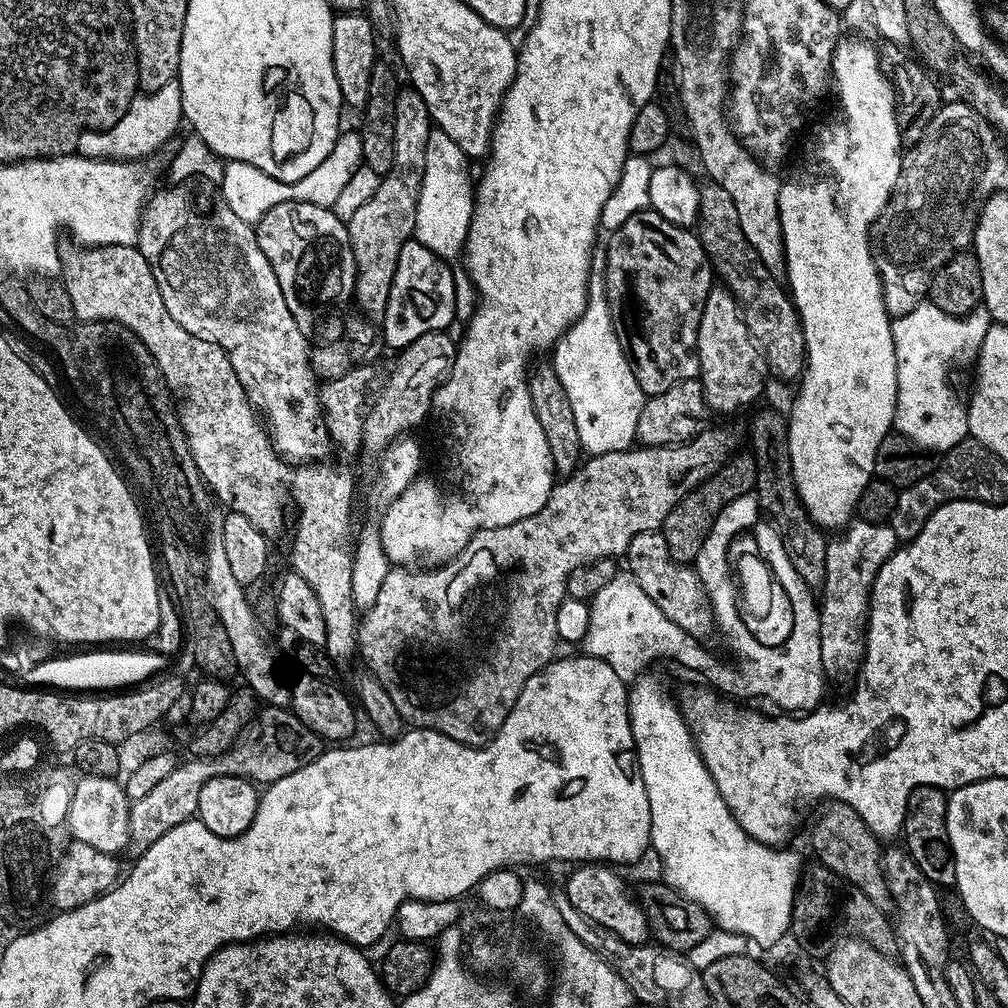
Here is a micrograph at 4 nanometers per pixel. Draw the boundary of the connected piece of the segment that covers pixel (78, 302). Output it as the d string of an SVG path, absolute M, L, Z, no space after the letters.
M111 244L101 248L75 247L61 247L60 262L62 283L66 286L66 290L70 290L70 302L74 302L76 320L125 324L130 331L138 334L138 338L150 350L169 385L176 390L184 388L184 404L182 400L182 407L179 409L180 424L184 427L184 433L188 435L192 457L209 492L221 505L225 504L228 512L237 512L250 518L250 522L263 528L265 533L272 534L275 528L282 527L284 499L288 496L288 484L284 481L285 465L272 464L274 449L269 429L262 423L249 393L237 378L227 352L213 340L203 340L190 334L190 330L182 330L182 326L178 326L178 322L170 318L170 310L166 310L162 302L160 281L152 273L152 267L148 265L148 259L140 253L139 247L130 244L126 246Z

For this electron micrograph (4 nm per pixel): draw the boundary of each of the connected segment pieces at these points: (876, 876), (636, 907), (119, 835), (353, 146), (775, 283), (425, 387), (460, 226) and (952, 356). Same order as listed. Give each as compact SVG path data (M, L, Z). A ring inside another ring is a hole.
M832 802L820 812L820 817L812 824L812 848L819 863L836 873L851 887L862 890L866 898L883 905L889 899L888 878L884 874L881 841L868 829L866 822L854 810L854 806Z
M584 862L573 867L566 879L568 901L579 910L587 920L599 924L627 944L646 944L650 940L650 927L644 907L639 899L628 889L628 884L619 876L615 867L604 862Z
M81 775L77 779L68 807L68 831L71 839L86 842L94 846L94 850L120 854L123 848L129 847L132 838L131 809L132 805L119 779L111 776Z
M344 130L341 131L334 150L330 150L330 154L326 154L326 162L322 162L322 166L310 170L310 174L306 174L306 178L302 178L298 182L293 184L282 182L278 178L270 178L270 174L266 174L258 166L229 160L224 165L224 174L219 177L218 185L220 184L221 190L219 189L219 191L222 193L222 198L234 210L234 214L238 214L242 218L242 222L255 226L264 217L266 210L278 206L278 202L301 200L302 202L314 202L323 208L332 208L338 199L338 194L345 189L346 182L354 177L355 172L363 164L363 138L359 131Z
M711 182L705 183L699 191L698 235L700 243L708 251L715 275L722 276L723 285L735 294L750 334L756 339L760 351L768 361L771 375L793 382L799 381L806 367L804 331L800 325L800 315L792 304L791 295L786 291L785 285L773 276L762 262L762 258L758 258L754 246L746 242L746 234L742 234L742 222L738 222L738 210L734 210L730 194L726 194L722 186Z
M451 331L422 334L413 344L399 353L400 361L388 376L388 381L375 393L364 417L363 447L383 450L401 439L411 428L416 428L432 412L432 399L437 388L444 383L452 362L456 358L457 341L452 341Z
M433 130L426 142L426 170L416 207L415 239L440 259L459 261L468 241L474 203L474 176L468 173L470 157L445 132Z
M931 302L919 304L910 314L895 317L892 322L894 334L894 358L898 358L898 398L894 428L899 435L933 454L948 452L958 442L969 439L968 410L965 401L956 397L952 389L952 371L956 364L971 365L977 359L982 342L990 327L990 317L983 306L977 306L966 316L951 316L946 310L938 310Z

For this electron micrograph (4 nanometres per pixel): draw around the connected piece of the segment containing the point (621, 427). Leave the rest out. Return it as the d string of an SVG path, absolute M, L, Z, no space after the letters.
M596 254L592 257L592 279L588 282L588 305L583 314L578 317L568 327L567 332L556 341L554 345L554 353L556 352L556 358L552 360L553 367L558 374L558 378L562 382L562 386L566 390L566 394L570 398L570 406L574 406L574 420L578 422L578 434L580 435L580 443L586 449L589 448L589 453L601 456L607 452L627 452L629 448L633 447L637 443L638 437L636 431L638 430L638 418L642 414L642 406L645 402L644 391L640 389L640 383L636 377L636 369L630 359L629 353L626 351L625 341L616 333L616 324L612 321L612 316L614 317L614 308L610 303L608 298L608 281L606 279L605 273L608 270L607 259L603 255Z

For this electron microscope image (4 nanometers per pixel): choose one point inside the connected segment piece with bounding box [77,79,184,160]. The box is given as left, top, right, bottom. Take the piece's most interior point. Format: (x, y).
(144, 129)

